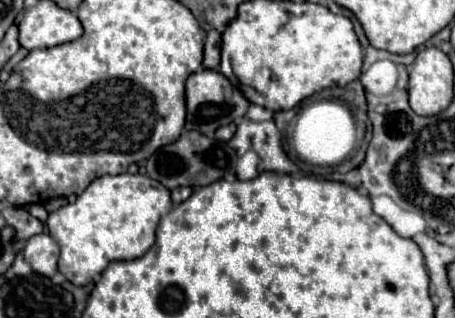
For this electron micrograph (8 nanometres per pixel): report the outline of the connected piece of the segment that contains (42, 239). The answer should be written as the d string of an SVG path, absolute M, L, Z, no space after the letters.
M36 234L32 236L24 246L24 260L32 266L34 272L42 276L54 276L58 270L58 244L48 234Z

